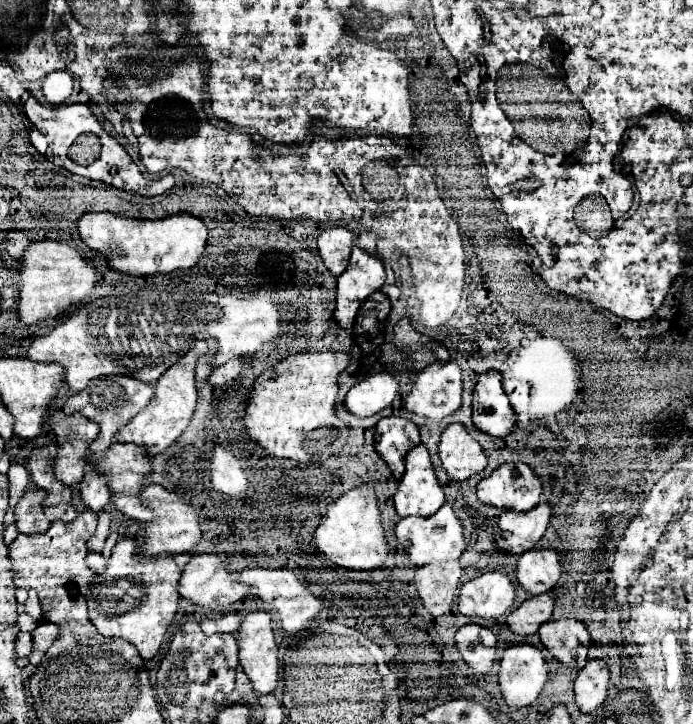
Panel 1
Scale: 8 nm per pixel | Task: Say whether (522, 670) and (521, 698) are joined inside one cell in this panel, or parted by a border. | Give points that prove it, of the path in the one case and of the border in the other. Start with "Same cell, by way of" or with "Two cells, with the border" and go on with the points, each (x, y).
Same cell, by way of (522, 684)

